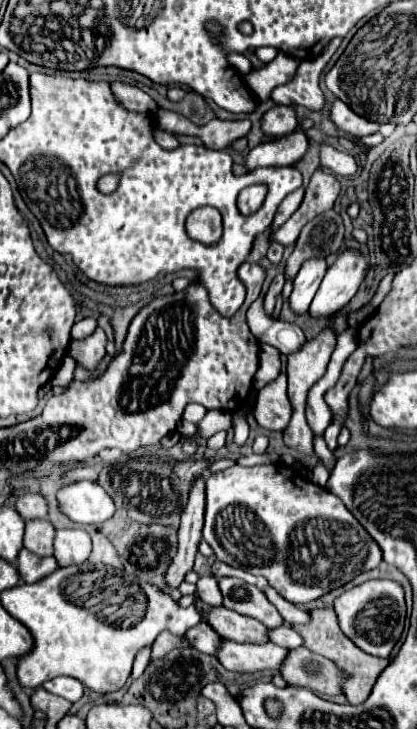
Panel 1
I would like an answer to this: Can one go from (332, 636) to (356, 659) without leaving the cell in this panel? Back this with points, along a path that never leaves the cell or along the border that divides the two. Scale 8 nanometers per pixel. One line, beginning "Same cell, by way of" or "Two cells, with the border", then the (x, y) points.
Same cell, by way of (340, 649)

